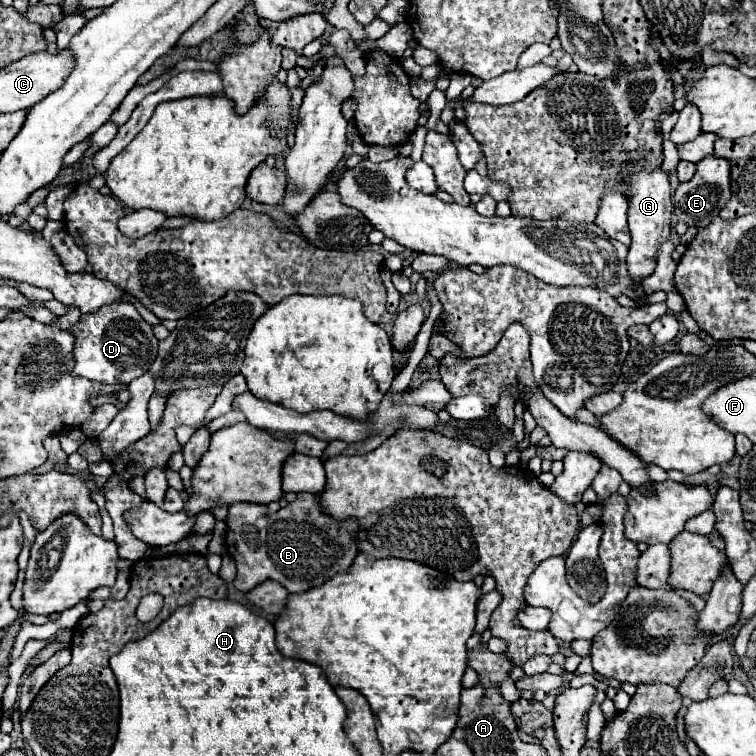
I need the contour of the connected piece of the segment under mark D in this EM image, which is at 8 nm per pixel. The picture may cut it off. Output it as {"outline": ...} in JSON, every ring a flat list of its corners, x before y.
{"outline":[[128,301,108,303,108,305,100,307,100,311,94,311,92,315,82,315,80,321,70,327,70,331,74,333,74,359,76,359,72,375,80,375,80,377,100,381,100,383,124,383,124,385,128,385,132,379,144,375,156,359,158,339,154,337,152,329,154,329,154,325,150,325,138,313,138,309]]}

